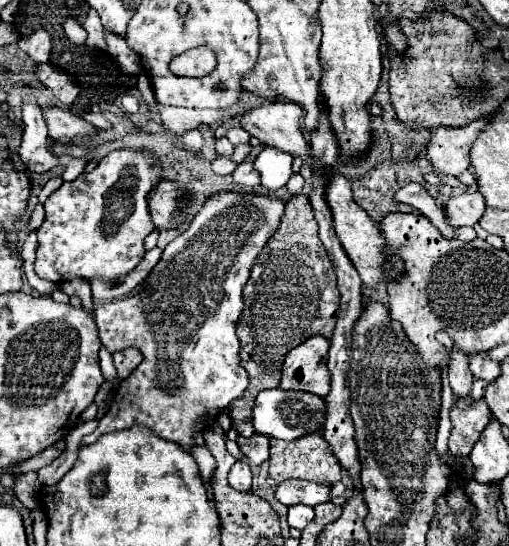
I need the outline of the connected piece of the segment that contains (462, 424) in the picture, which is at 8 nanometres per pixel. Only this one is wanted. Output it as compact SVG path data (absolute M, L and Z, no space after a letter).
M484 400L472 402L472 406L452 406L452 412L450 412L452 434L450 434L450 440L448 440L448 456L454 458L454 456L460 456L462 452L472 452L472 446L480 438L484 426L490 422L490 416L492 414L490 414L490 410L488 410Z

